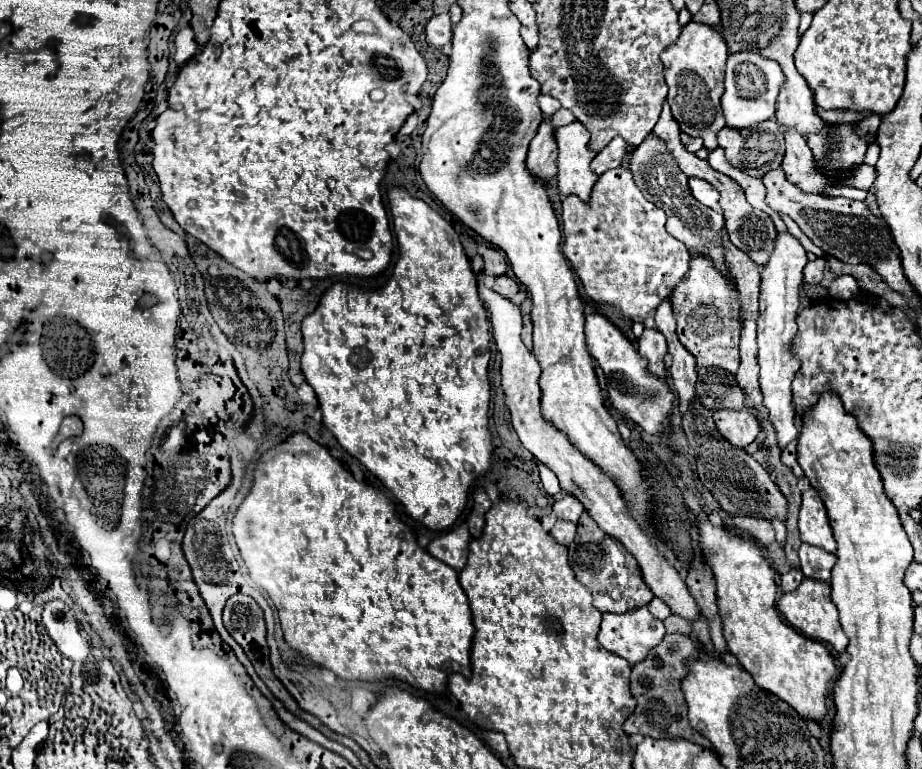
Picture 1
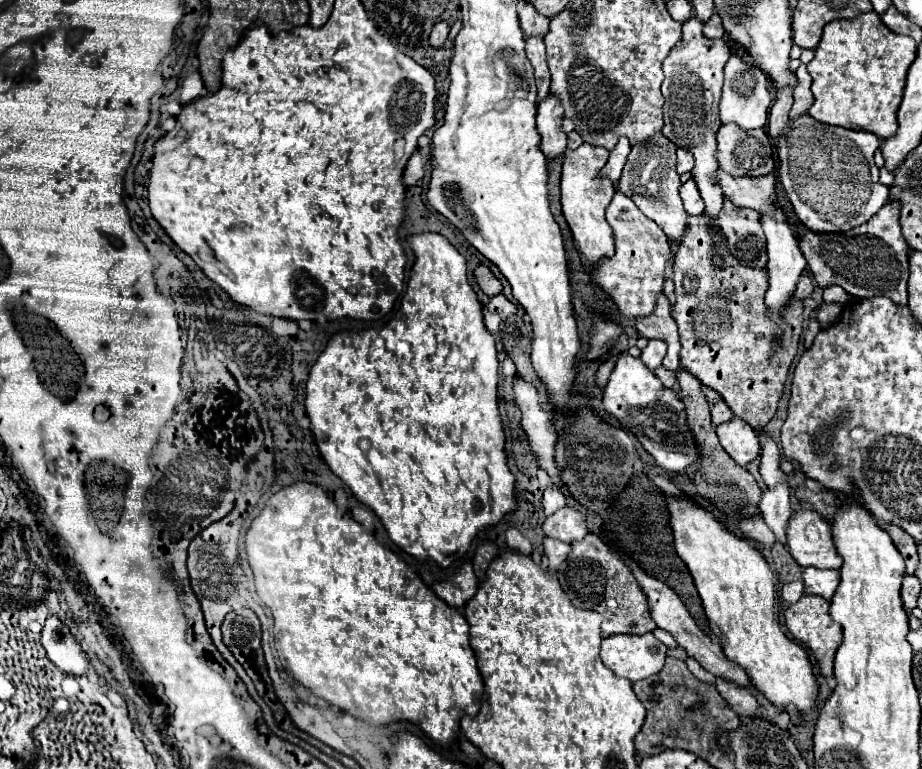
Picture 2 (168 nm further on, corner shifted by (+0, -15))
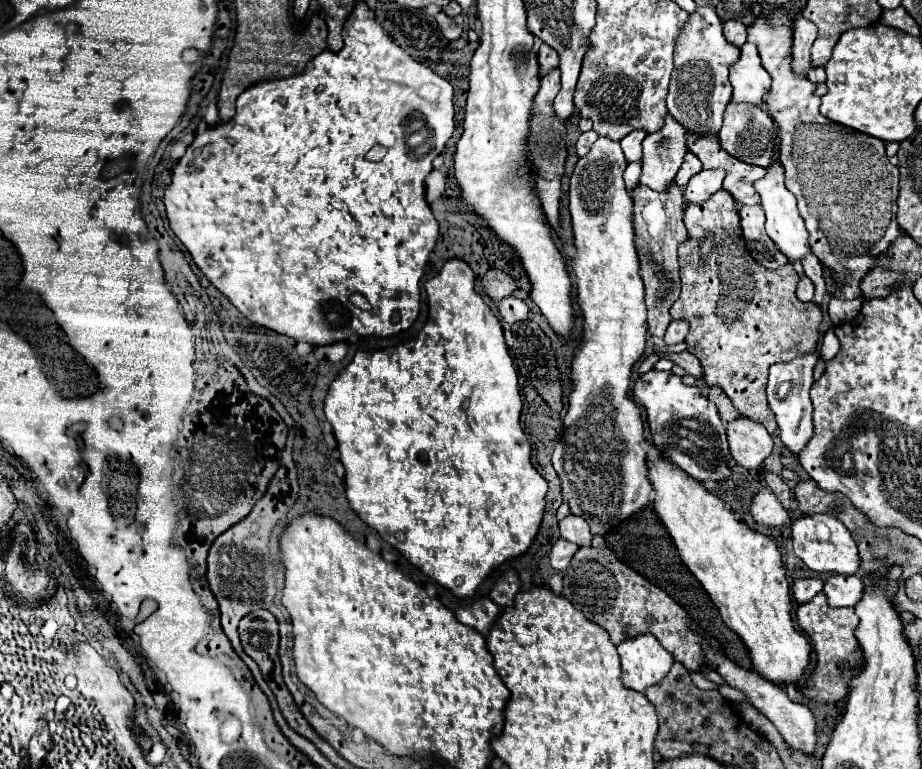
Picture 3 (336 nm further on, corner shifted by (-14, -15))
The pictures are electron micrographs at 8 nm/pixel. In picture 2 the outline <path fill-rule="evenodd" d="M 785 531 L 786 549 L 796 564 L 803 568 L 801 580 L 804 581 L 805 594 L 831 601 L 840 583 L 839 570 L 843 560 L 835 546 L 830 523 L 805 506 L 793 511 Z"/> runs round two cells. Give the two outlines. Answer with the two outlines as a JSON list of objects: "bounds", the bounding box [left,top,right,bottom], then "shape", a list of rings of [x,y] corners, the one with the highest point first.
[{"bounds":[785,507,843,570],"shape":[[[808,507],[796,509],[786,526],[785,546],[800,567],[840,570],[843,560],[834,543],[830,523]]]},{"bounds":[801,567,840,601],"shape":[[[807,567],[803,569],[801,580],[805,594],[831,601],[840,583],[840,573],[839,570]]]}]

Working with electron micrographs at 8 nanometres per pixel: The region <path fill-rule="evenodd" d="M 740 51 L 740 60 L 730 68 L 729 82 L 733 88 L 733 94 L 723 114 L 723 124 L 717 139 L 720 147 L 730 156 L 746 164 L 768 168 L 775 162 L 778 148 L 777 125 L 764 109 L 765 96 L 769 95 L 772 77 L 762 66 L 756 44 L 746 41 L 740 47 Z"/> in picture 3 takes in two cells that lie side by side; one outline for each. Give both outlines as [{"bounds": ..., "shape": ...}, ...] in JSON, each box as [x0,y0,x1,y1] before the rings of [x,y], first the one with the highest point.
[{"bounds":[729,41,772,108],"shape":[[[746,41],[740,51],[740,60],[731,66],[729,72],[729,82],[733,88],[731,101],[764,108],[772,77],[762,66],[756,44]]]},{"bounds":[717,101,777,168],"shape":[[[731,101],[723,114],[723,124],[717,139],[720,147],[730,156],[746,164],[768,168],[776,159],[777,131],[777,125],[763,107],[753,107],[746,103],[735,104]]]}]

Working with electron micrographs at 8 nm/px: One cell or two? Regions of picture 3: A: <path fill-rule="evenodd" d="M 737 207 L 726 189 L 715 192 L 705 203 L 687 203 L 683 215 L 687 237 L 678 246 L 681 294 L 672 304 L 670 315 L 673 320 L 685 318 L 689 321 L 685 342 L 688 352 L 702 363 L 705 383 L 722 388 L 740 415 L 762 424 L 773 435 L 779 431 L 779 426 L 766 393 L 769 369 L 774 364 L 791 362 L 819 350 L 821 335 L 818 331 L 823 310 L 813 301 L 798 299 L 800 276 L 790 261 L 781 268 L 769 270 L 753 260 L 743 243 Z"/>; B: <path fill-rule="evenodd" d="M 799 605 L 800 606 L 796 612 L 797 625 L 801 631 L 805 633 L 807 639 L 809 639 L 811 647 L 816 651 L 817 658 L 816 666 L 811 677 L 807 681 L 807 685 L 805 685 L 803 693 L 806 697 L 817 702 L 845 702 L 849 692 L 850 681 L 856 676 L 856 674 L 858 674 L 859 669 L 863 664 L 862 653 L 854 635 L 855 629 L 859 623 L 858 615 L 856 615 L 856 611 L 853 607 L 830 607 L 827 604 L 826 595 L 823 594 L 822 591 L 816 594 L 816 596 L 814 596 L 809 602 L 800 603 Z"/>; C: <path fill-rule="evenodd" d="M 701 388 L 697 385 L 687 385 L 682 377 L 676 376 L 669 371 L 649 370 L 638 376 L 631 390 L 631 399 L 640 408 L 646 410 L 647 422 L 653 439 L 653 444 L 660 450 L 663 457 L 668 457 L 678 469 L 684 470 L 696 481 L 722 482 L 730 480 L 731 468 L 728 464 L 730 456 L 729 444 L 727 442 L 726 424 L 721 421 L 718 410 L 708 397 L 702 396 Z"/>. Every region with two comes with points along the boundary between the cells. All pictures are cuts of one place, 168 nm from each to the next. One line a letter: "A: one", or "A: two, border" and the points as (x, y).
A: one
B: one
C: one

